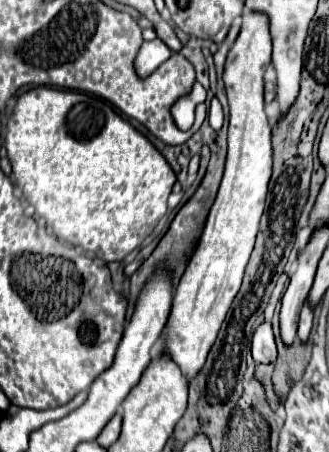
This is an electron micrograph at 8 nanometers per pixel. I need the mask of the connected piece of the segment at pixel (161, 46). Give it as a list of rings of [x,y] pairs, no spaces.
[[[153,39],[153,41],[145,41],[137,53],[135,59],[135,71],[139,77],[147,77],[149,73],[153,73],[153,69],[157,65],[161,65],[163,61],[167,61],[171,55],[169,47],[161,41],[161,39]]]

